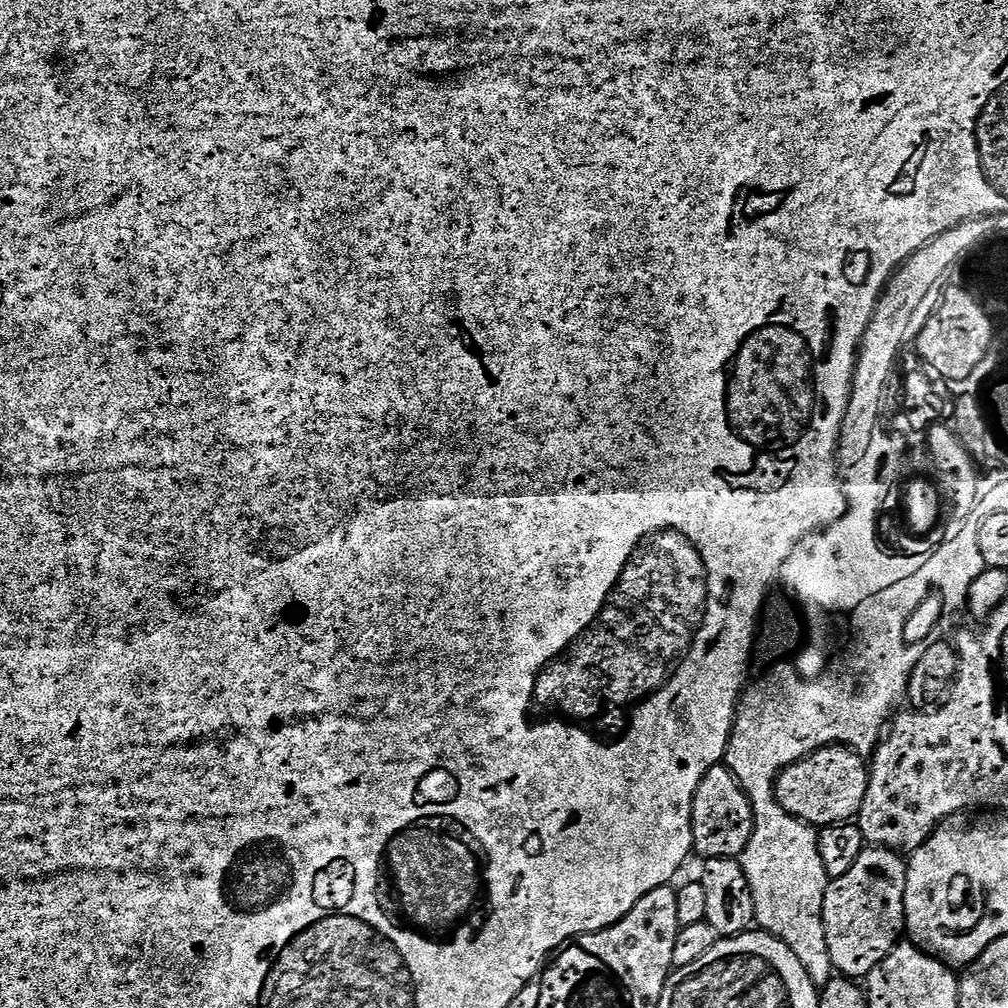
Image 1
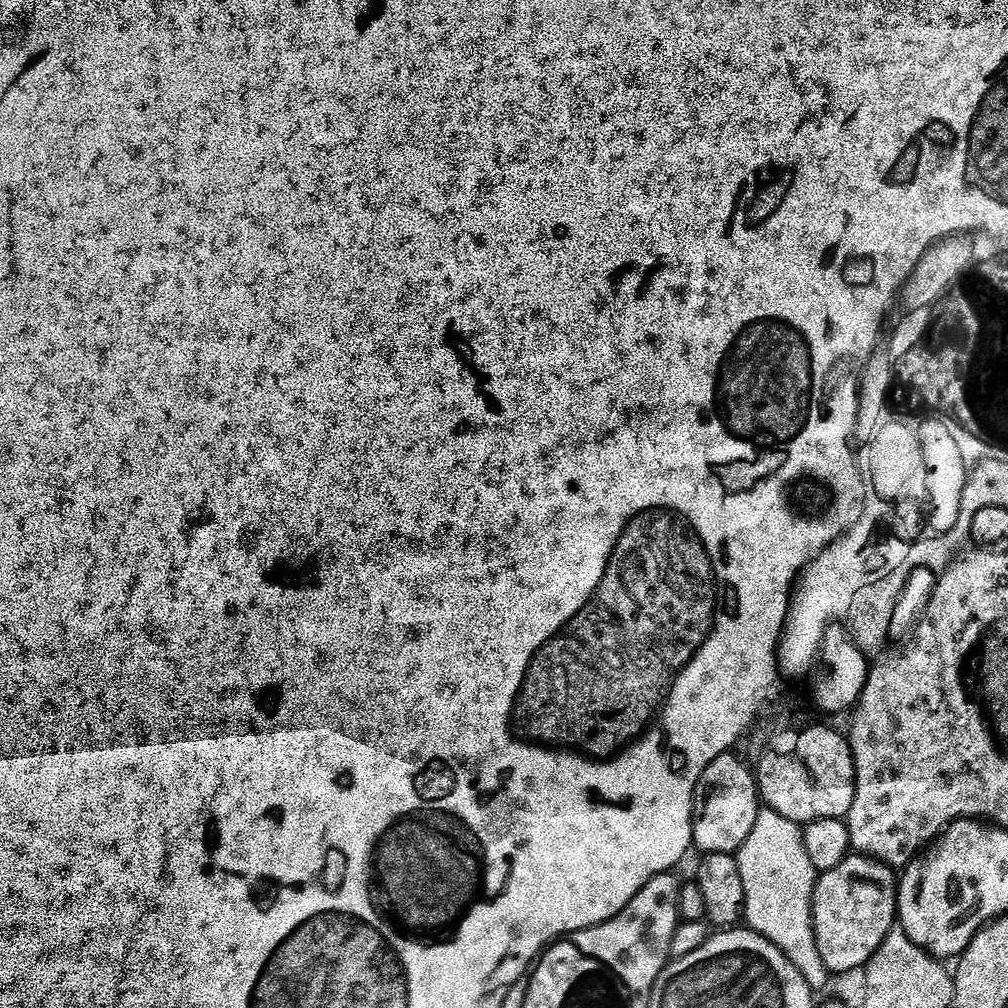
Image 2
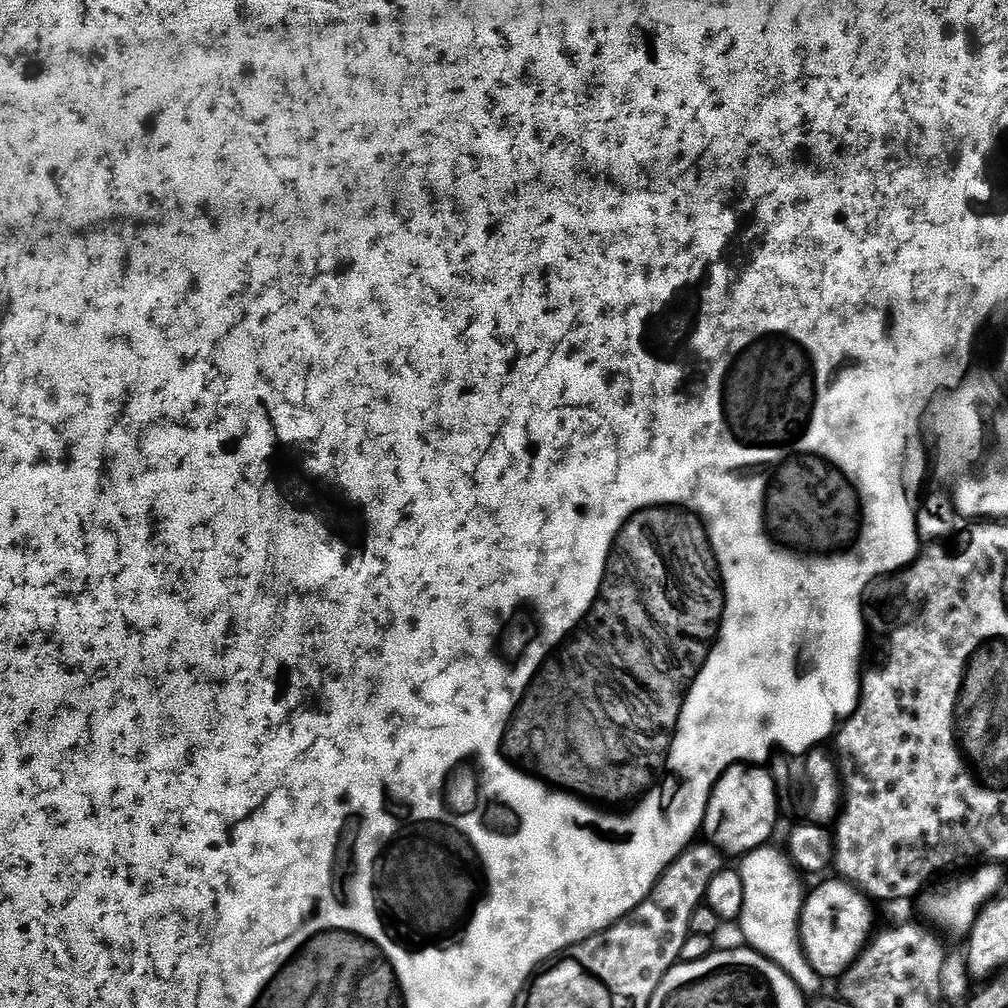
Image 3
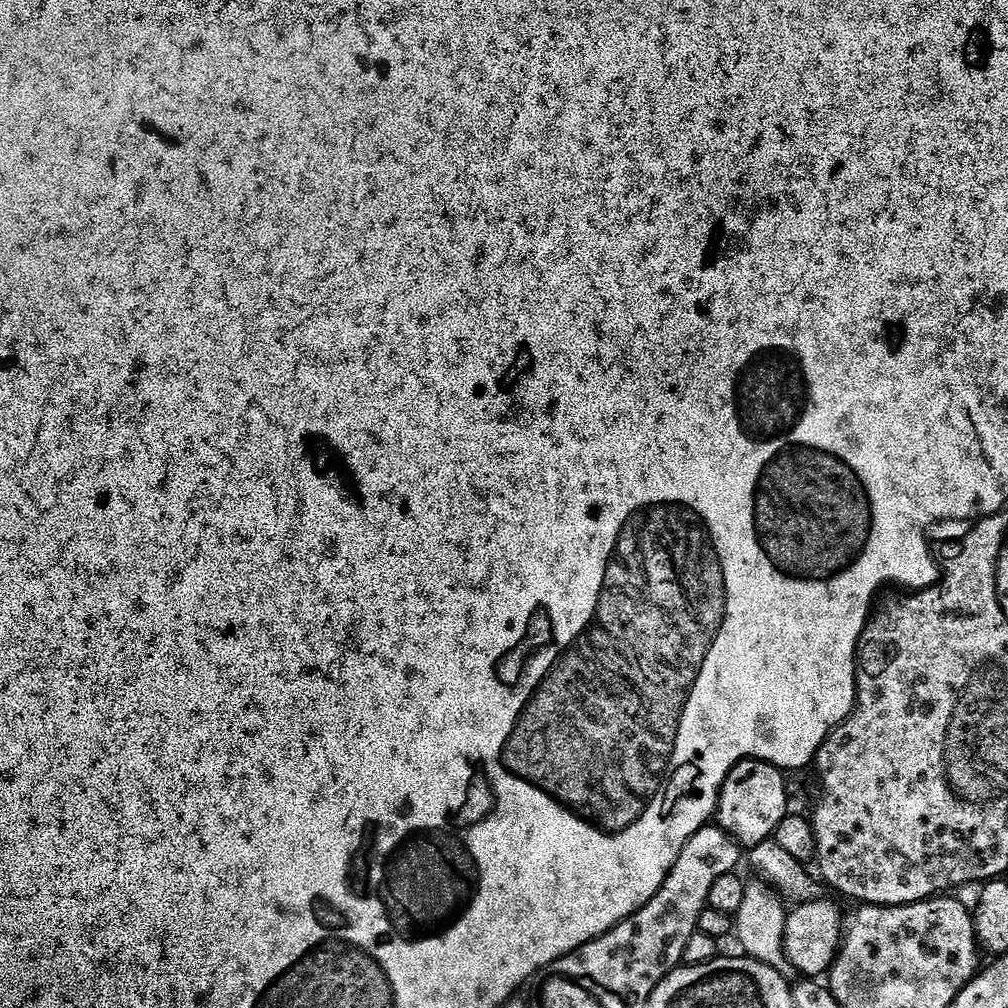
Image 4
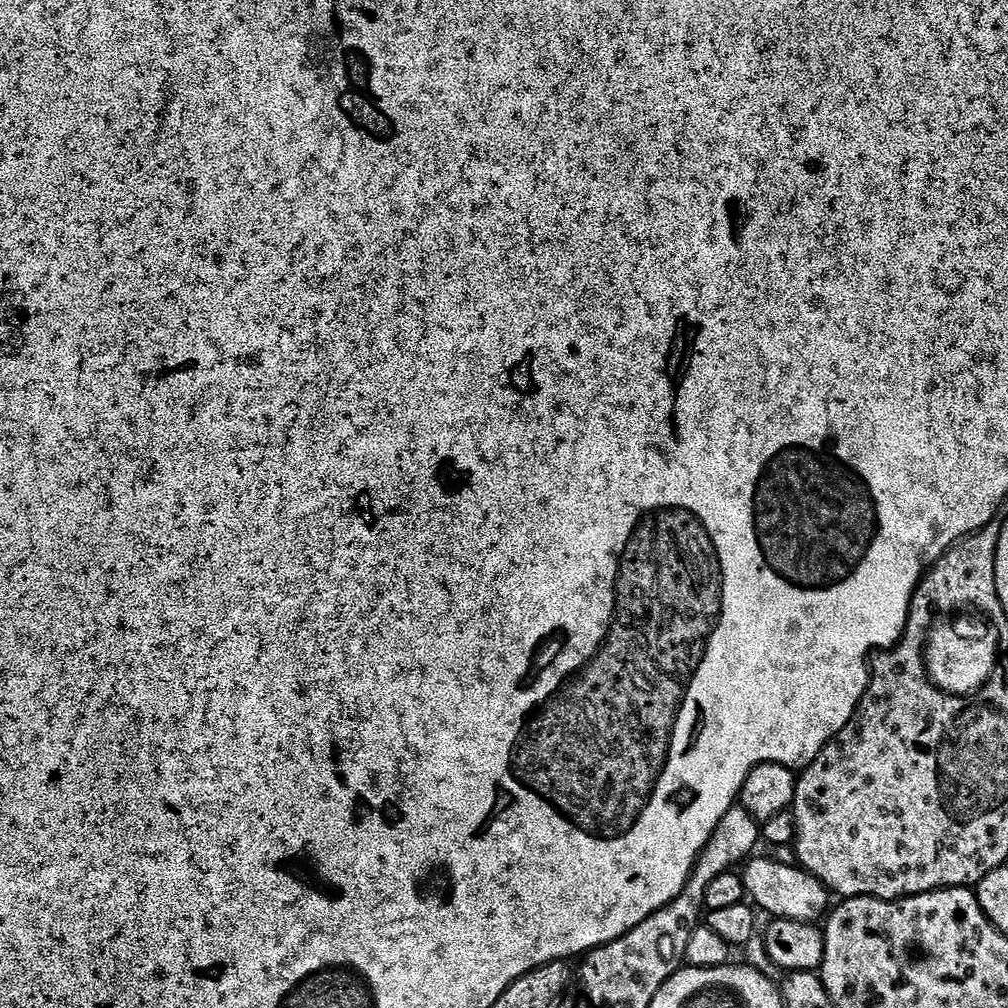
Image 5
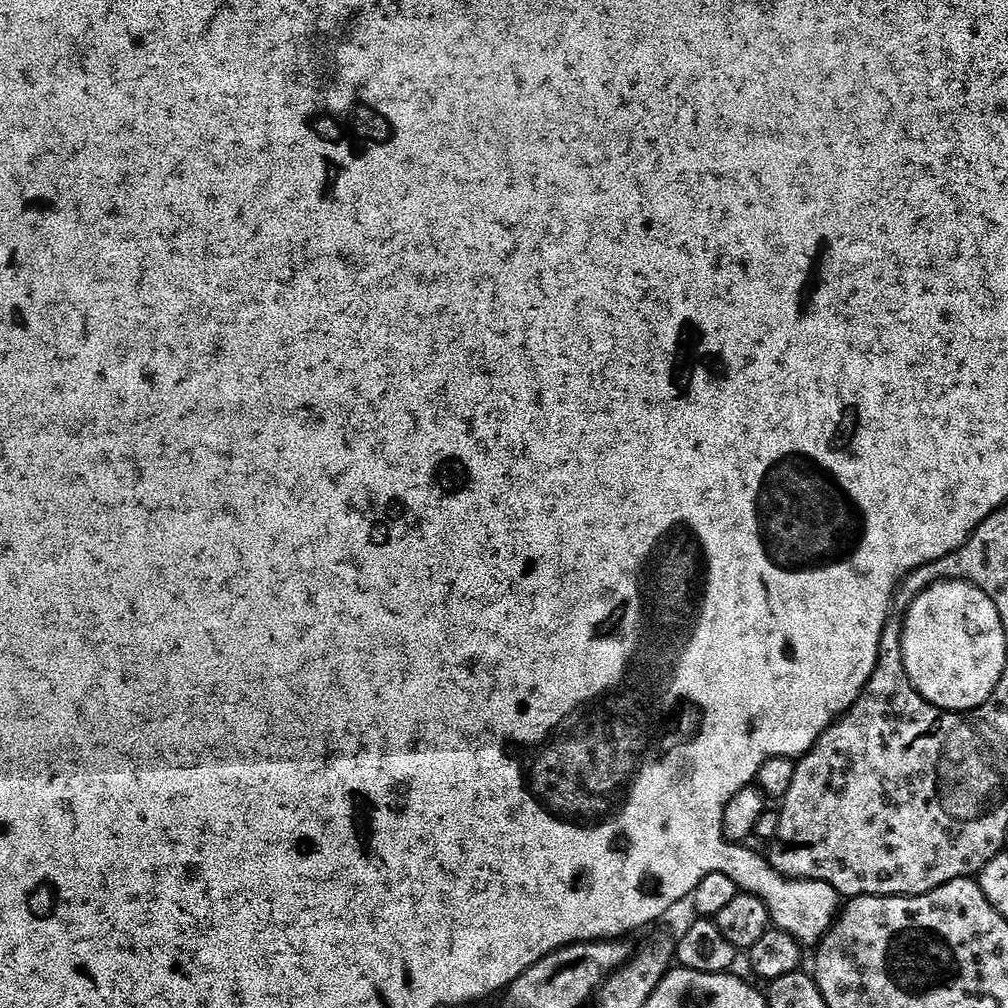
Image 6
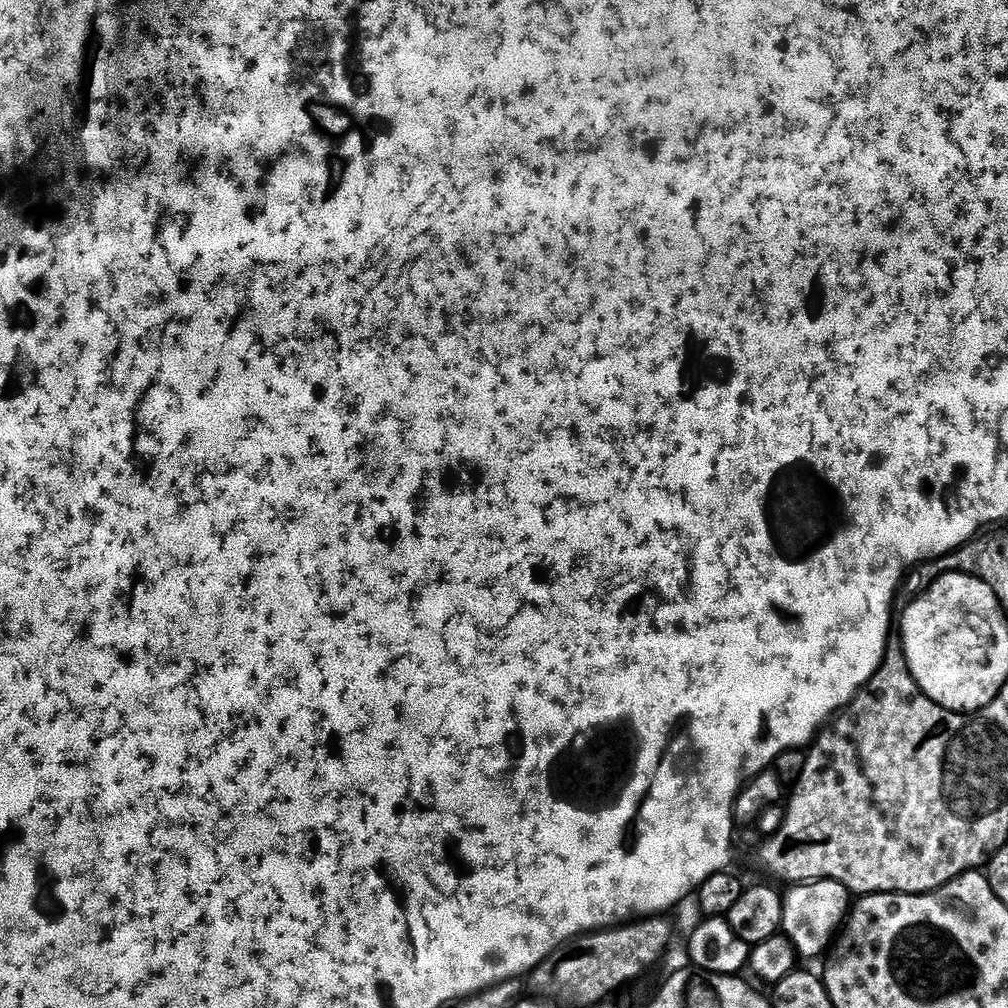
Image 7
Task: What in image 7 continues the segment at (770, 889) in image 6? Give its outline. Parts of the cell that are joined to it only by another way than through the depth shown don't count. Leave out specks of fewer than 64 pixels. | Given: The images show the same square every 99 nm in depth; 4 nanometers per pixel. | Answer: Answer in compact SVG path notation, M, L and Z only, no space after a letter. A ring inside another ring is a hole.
M813 880L789 887L787 891L784 896L783 935L788 937L797 957L805 956L808 960L815 956L823 957L850 911L848 888L833 880Z

